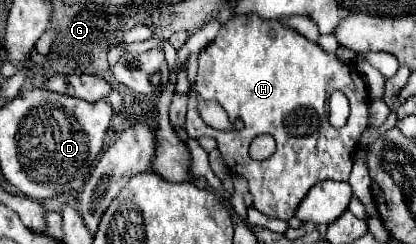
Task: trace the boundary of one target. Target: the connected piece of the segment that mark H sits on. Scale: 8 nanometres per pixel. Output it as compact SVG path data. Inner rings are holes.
M233 17L229 19L215 41L201 51L199 55L199 71L195 77L195 91L203 99L215 99L221 103L221 107L227 111L229 121L235 123L241 119L243 127L241 129L231 129L231 131L217 131L201 123L201 117L197 115L195 109L195 99L189 101L187 107L187 133L189 137L201 137L209 135L217 141L227 141L225 145L217 145L221 151L221 157L225 159L227 167L231 173L247 179L249 193L253 195L253 207L269 217L277 219L291 219L297 205L301 199L307 195L307 191L325 179L335 179L335 181L347 181L351 167L353 167L353 153L357 149L359 137L363 129L367 127L367 89L363 79L359 77L357 69L347 63L339 63L335 55L325 53L317 43L311 43L303 35L299 35L293 29L283 27L279 21L265 23L265 19L241 19ZM334 91L341 91L349 99L349 121L345 127L335 129L329 122L329 98ZM257 135L271 135L277 141L277 151L271 155L271 159L265 161L255 161L249 157L249 145Z

